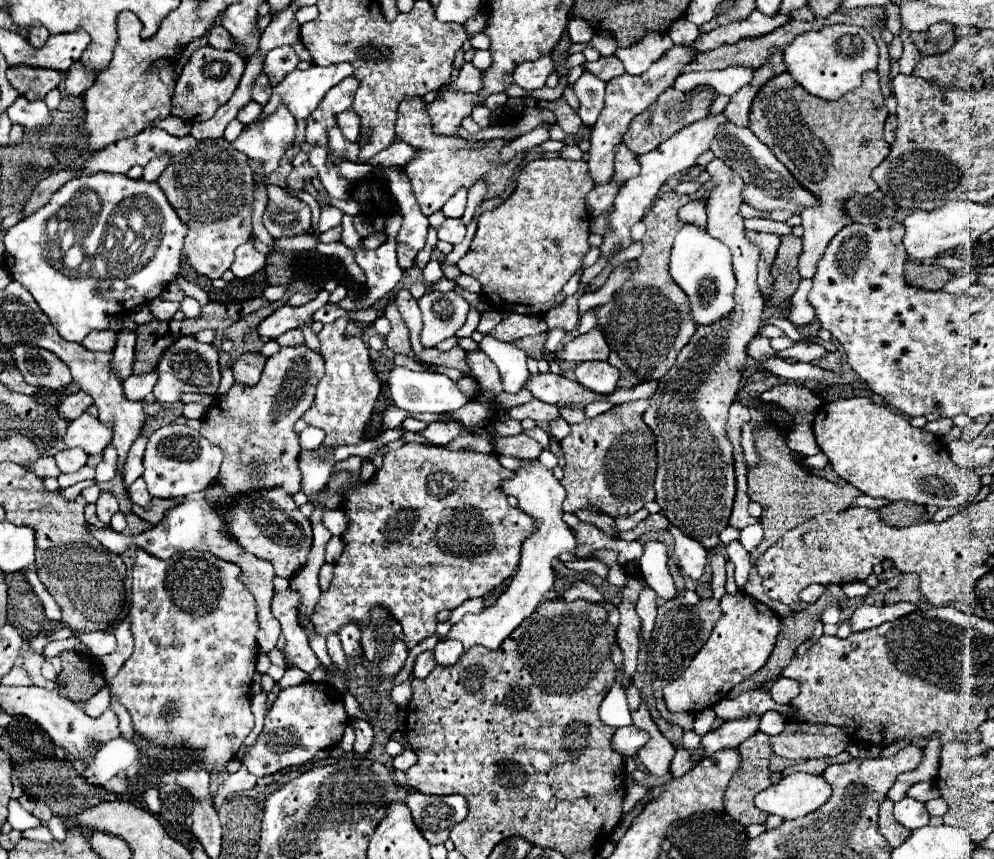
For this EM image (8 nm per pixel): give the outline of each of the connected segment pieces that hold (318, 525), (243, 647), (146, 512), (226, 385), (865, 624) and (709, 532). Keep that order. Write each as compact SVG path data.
M324 489L324 499L322 503L312 501L316 505L316 511L310 517L312 529L314 529L314 543L308 555L306 565L290 579L290 587L292 591L300 593L300 605L298 605L298 623L306 633L314 633L314 625L312 625L312 613L314 607L318 603L320 597L320 587L318 587L318 571L324 565L324 547L328 543L328 539L332 537L330 531L322 525L322 513L320 507L340 507L340 501L336 501L336 497L332 497L326 489Z
M142 549L138 551L136 565L132 569L132 609L130 609L130 619L132 619L132 633L134 633L134 653L130 659L122 665L118 675L112 679L110 693L116 695L126 709L132 715L134 731L138 737L146 739L148 743L166 747L166 749L180 749L182 753L190 755L202 769L210 773L222 775L226 765L236 757L238 749L242 747L242 741L250 735L254 727L254 717L250 711L250 687L252 687L252 677L256 673L256 659L258 659L258 643L256 643L256 631L258 631L258 613L256 613L256 601L248 587L240 581L240 567L214 557L208 551L188 551L188 553L176 553L168 561L160 561Z
M152 499L150 501L150 505L146 505L146 507L140 507L140 505L132 505L132 513L136 513L140 519L144 519L144 521L148 521L150 525L158 525L162 519L164 519L164 515L166 515L166 511L174 505L180 505L184 499Z
M224 369L224 371L222 371L222 381L220 381L220 387L218 387L218 393L216 393L216 397L224 397L232 385L234 385L232 371L230 371L230 369Z
M900 601L894 605L882 605L882 607L862 605L852 613L852 631L862 631L862 629L876 627L884 621L894 621L916 609L918 609L918 603L910 603L910 601Z
M720 159L708 163L706 171L716 183L706 203L708 233L722 241L732 253L738 279L734 293L736 307L728 319L700 325L696 329L676 359L676 371L668 371L660 379L658 391L650 399L650 407L642 419L656 435L658 473L654 489L660 511L688 537L700 541L706 549L714 549L720 541L718 535L728 525L736 495L732 445L724 427L728 409L738 395L740 381L746 371L748 345L762 327L764 301L756 287L758 249L744 237L744 217L740 213L744 181Z

